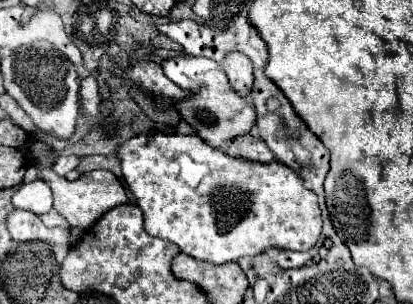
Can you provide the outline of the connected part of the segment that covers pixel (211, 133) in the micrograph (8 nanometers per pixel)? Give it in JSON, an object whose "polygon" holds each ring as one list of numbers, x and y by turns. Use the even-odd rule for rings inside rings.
{"polygon":[[177,56,163,60,161,66,169,80,173,80,179,88,193,92,193,96,179,102,177,108,181,118,189,122,207,144,219,148,223,142,251,132,251,128,255,126,255,106,231,88,225,72,221,70,221,64,197,56]]}

